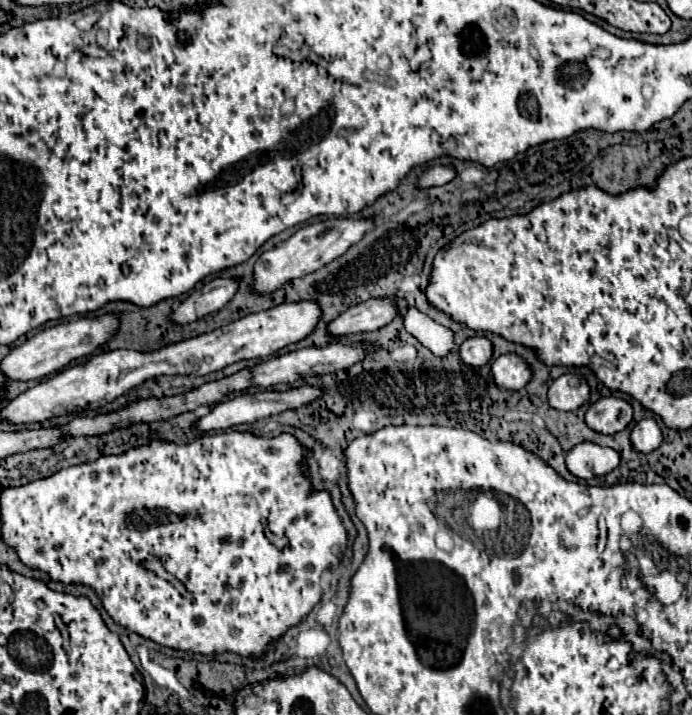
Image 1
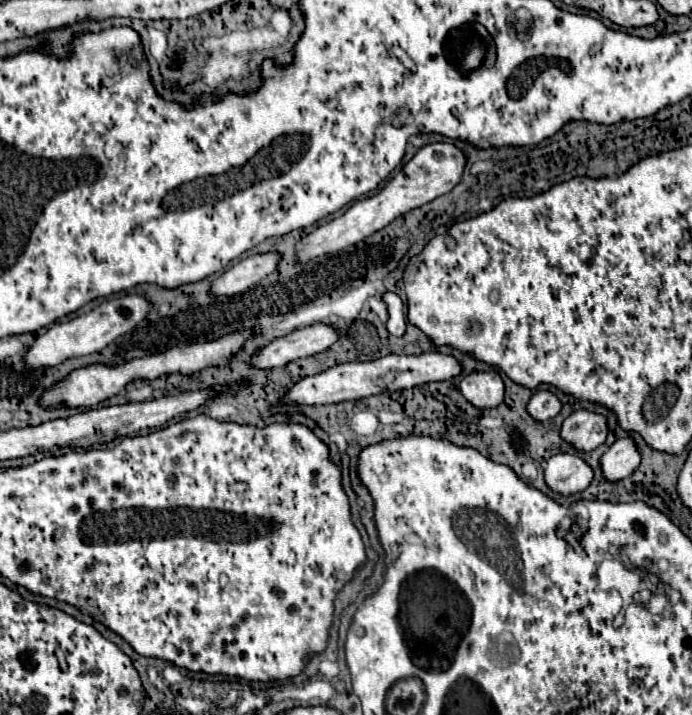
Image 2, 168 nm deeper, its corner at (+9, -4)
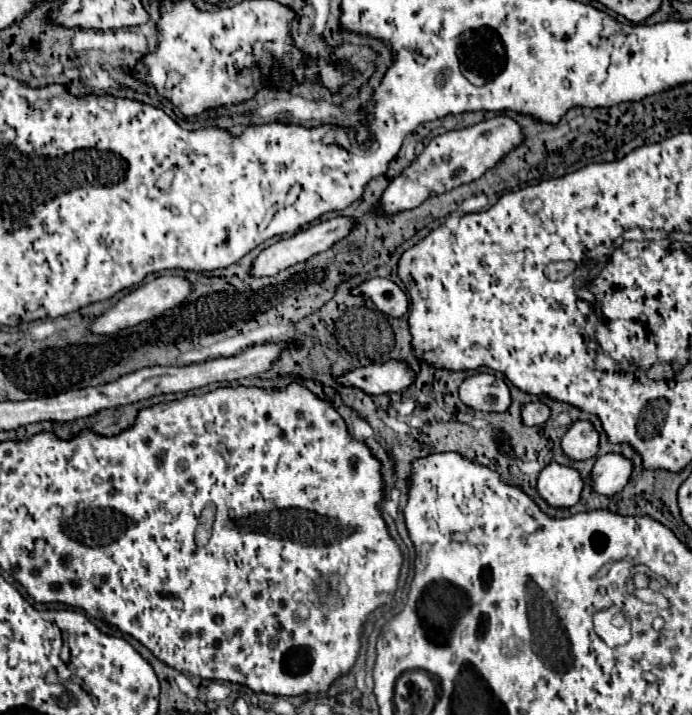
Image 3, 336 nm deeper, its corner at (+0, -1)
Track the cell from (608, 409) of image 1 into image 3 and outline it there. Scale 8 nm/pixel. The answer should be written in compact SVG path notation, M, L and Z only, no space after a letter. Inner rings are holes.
M576 421L562 437L562 453L572 461L592 459L598 451L598 433L588 421Z

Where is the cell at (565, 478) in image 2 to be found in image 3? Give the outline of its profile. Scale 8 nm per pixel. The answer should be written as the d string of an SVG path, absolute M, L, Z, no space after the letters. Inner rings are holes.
M558 463L546 465L536 481L538 495L554 509L572 507L580 499L582 477L572 467L562 467Z

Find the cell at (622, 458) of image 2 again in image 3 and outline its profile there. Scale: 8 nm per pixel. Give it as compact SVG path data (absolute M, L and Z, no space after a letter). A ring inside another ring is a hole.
M608 453L600 457L590 473L592 489L600 495L616 495L624 489L632 475L632 463L624 455Z

